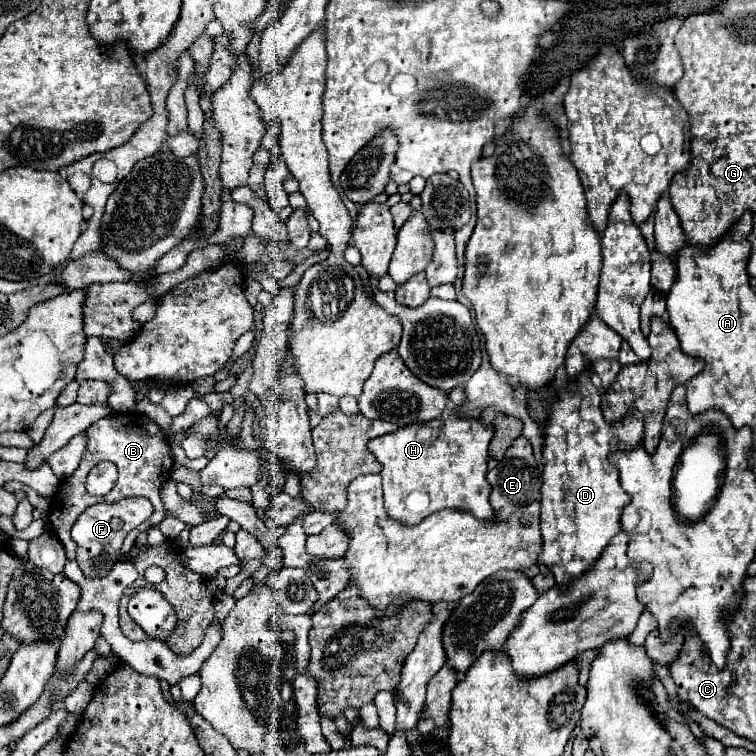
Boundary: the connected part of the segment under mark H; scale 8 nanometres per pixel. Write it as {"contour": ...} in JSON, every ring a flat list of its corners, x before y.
{"contour":[[450,412,428,422,402,426,398,428,398,432,390,432,370,440,368,448,374,452,374,456,382,464,380,474,382,474,382,486,384,486,384,506,394,520,404,524,416,524,442,508,466,510,480,520,488,520,494,516,494,510,490,506,492,488,486,480,486,472,488,472,486,464,490,460,488,444,492,440,494,428,488,424,482,424,480,418,460,418,460,416,462,414,458,412]]}

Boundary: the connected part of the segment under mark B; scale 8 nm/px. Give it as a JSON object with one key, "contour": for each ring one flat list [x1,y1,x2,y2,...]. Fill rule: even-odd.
{"contour":[[128,412,128,414,110,414,110,416,122,416,126,418,126,428,88,428,86,436,88,436,88,444,86,444,86,452,82,454,80,466,78,470,66,478,66,502,62,502,62,508,66,508,66,532,62,532,62,544,66,548,66,558,74,560,76,558,76,544,70,538,70,528,74,526,74,522,78,520,78,516,96,502,106,502,106,500,122,500,126,496,148,496,152,506,154,506,154,514,140,524,134,532,130,532,130,536,126,536,124,544,122,544,122,554,128,554,130,548,134,546,134,540,140,532,148,530,154,524,160,524,164,520,164,504,160,500,160,488,162,484,170,478,170,470,174,468,174,460,172,460,172,448,168,444,168,438,164,434,164,430,148,420,146,428,134,428,134,416,138,416,136,412],[102,460,110,460,118,466,118,480,114,484,114,488,106,494,106,496,92,496,86,492,86,476,88,472,94,468,94,464,102,462]]}

